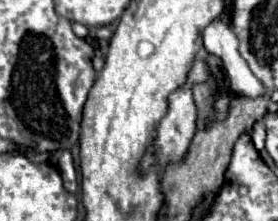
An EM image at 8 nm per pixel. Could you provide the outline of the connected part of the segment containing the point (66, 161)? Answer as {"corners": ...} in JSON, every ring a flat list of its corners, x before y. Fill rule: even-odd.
{"corners":[[63,151,59,155,59,171,63,177,63,185,69,193,77,193,77,173,73,167,73,157,69,151]]}

